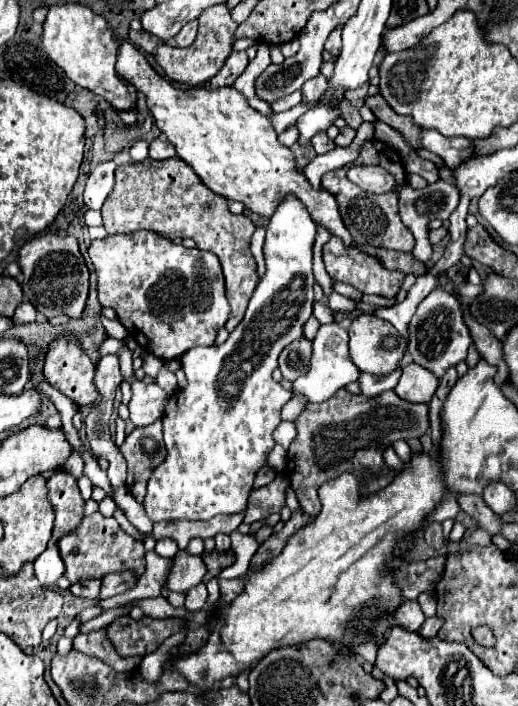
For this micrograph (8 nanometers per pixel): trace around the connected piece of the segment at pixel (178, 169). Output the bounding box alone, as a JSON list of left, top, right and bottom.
[102,158,258,332]

